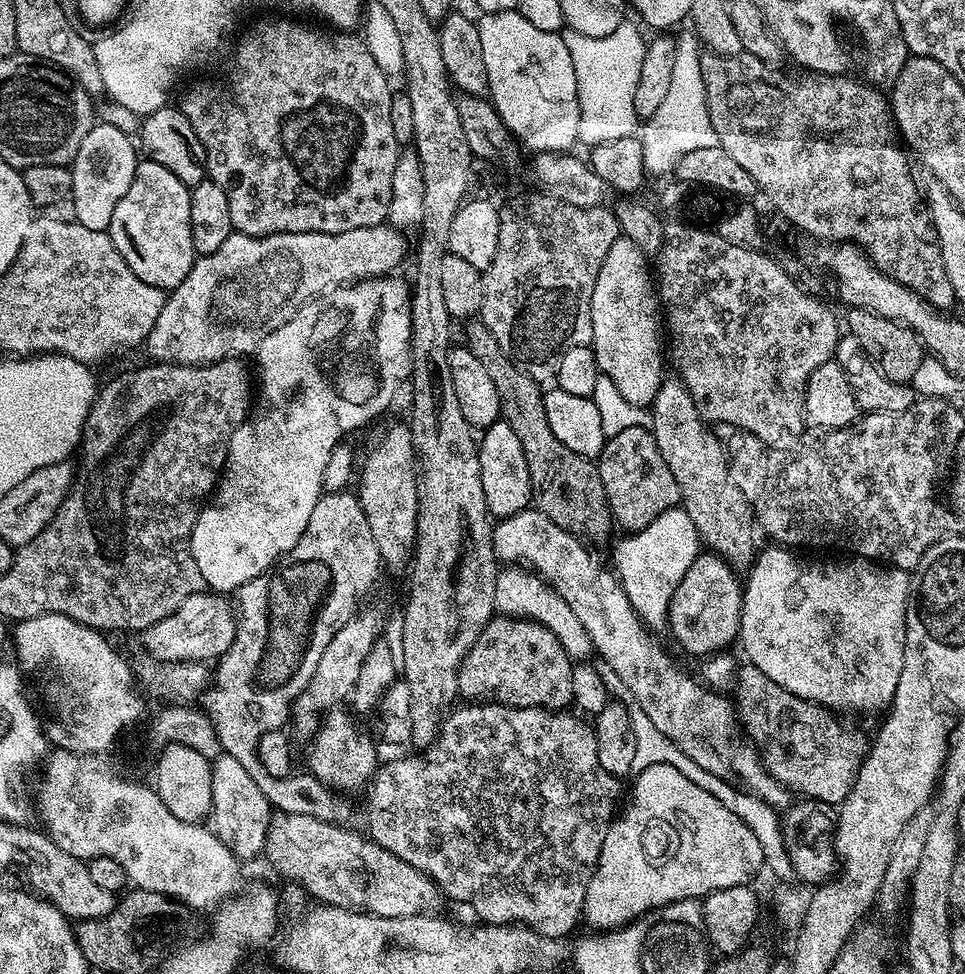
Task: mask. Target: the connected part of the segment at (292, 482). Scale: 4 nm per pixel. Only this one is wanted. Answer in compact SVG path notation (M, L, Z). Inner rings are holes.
M377 278L375 280L361 280L359 284L345 286L343 288L334 288L330 292L325 292L324 295L319 296L316 300L310 301L306 306L302 306L302 310L298 310L298 314L294 314L294 318L290 318L290 322L286 322L286 326L280 326L274 334L270 334L270 338L266 338L266 342L260 344L260 349L254 354L254 360L260 363L260 380L258 376L258 407L251 413L250 422L245 422L238 426L238 430L234 430L234 434L230 438L230 446L228 447L228 457L222 469L222 475L218 480L218 487L215 489L214 495L210 502L205 503L200 510L200 516L196 519L196 525L192 531L192 557L194 562L198 562L198 570L202 570L202 578L205 585L213 593L232 594L237 588L240 588L246 582L250 582L254 578L263 576L265 572L273 567L272 564L283 558L298 542L298 538L306 530L306 522L310 522L310 514L314 514L314 506L320 500L324 487L322 486L322 473L326 471L326 462L330 462L330 454L334 454L334 446L338 446L347 436L347 432L352 432L355 428L360 428L363 424L371 422L375 416L380 416L392 404L392 399L396 396L396 391L400 387L405 387L406 381L411 377L411 341L412 341L412 313L414 311L414 304L412 304L412 296L408 293L408 288L400 280L392 280L396 278Z

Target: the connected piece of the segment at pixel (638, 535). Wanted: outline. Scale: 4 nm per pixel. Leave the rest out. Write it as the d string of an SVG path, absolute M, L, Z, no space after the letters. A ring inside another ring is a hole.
M677 506L654 518L654 522L641 532L633 532L623 538L625 540L618 541L612 552L612 560L616 563L614 572L629 596L633 610L644 624L652 630L664 628L669 623L668 609L672 595L701 551L700 536L683 507Z

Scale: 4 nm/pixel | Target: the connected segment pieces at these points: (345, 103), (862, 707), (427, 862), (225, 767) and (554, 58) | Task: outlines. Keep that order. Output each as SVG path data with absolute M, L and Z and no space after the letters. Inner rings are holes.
M260 20L248 33L244 36L244 41L236 48L236 57L232 60L232 69L228 72L225 80L204 80L201 84L196 84L184 96L184 101L178 104L181 112L186 114L186 118L190 118L190 126L194 126L194 134L198 134L198 142L202 142L204 153L206 154L207 179L213 180L218 186L222 186L222 194L226 194L226 202L230 202L230 222L235 231L246 234L247 236L274 236L276 234L286 234L287 232L317 232L318 234L342 234L346 230L362 230L366 226L378 226L385 223L390 210L390 198L392 197L392 187L394 186L394 166L398 162L402 151L402 145L394 139L394 125L390 123L390 102L392 101L393 89L388 89L390 84L389 77L385 76L384 71L378 66L378 62L374 62L374 54L370 54L370 50L365 46L363 39L356 34L337 34L332 30L324 30L328 32L319 32L316 28L307 28L304 24L299 24L296 20ZM304 140L324 140L317 146L316 152L320 157L316 161L308 160L304 164Z
M768 546L764 553L761 551L755 557L754 565L748 575L748 582L743 585L743 604L741 606L739 643L744 643L744 652L748 655L747 663L751 667L762 670L770 682L778 682L790 694L801 696L804 700L813 700L822 708L830 708L837 713L844 712L876 712L887 709L894 698L894 691L898 690L898 678L902 674L901 660L904 658L906 646L906 630L908 614L910 611L910 576L904 570L884 570L876 572L877 565L873 561L863 558L846 558L842 564L827 564L820 560L817 564L804 564L800 556L795 556L795 551L784 546Z
M491 702L492 704L472 704L469 708L460 708L457 712L455 710L449 711L443 717L440 726L440 732L437 734L436 740L430 745L423 754L414 754L418 756L404 756L401 760L389 759L388 772L384 772L381 768L376 769L376 773L380 776L388 776L388 784L392 784L392 788L400 788L400 780L404 780L404 784L416 784L416 788L420 788L420 792L424 792L424 796L420 796L420 808L416 808L416 812L420 812L420 816L416 816L416 820L412 820L412 816L400 816L400 824L396 824L396 832L392 832L392 836L388 836L388 840L408 840L408 844L416 844L416 868L420 872L424 872L430 879L434 881L437 887L445 897L450 901L457 900L460 904L469 904L474 911L480 915L479 919L486 924L518 924L527 926L534 931L539 932L541 936L549 938L561 938L567 932L572 932L576 928L576 919L581 919L584 910L584 899L586 898L586 890L590 878L596 869L598 858L602 854L602 846L606 842L606 834L608 827L612 825L614 819L614 811L612 807L616 804L616 784L617 781L612 778L606 778L606 773L600 769L598 762L598 742L596 741L596 729L591 723L588 724L584 720L579 720L576 716L571 716L571 711L568 710L549 710L547 708L510 708L503 702Z
M220 754L211 761L211 766L210 829L233 852L238 861L246 862L246 860L254 859L256 855L259 857L267 841L268 823L273 809L262 791L258 790L253 779L246 774L245 767L237 760Z
M485 12L476 20L476 29L478 30L478 39L482 41L482 59L486 61L486 78L488 79L487 95L490 97L490 103L496 109L500 120L508 128L509 132L525 149L527 147L532 154L539 153L571 153L574 146L577 147L580 131L578 122L580 121L580 107L578 106L578 82L574 78L574 62L570 62L570 50L566 50L566 42L560 32L547 32L538 30L534 22L526 22L522 14L517 12Z

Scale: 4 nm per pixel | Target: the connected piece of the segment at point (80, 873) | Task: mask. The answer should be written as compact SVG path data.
M30 826L20 836L20 863L16 866L21 873L28 875L27 887L35 895L50 901L69 921L93 920L102 918L114 910L117 897L110 890L104 890L90 878L87 863L60 850L43 831Z

